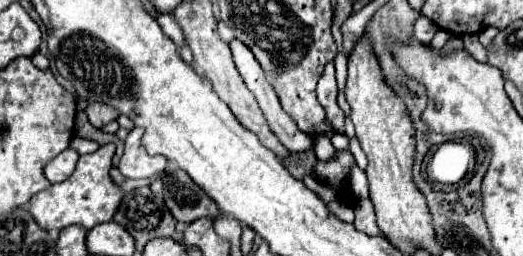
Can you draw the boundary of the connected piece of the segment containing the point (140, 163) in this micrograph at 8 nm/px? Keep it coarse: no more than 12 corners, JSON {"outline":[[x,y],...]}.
{"outline":[[132,128],[118,168],[126,178],[150,178],[166,168],[164,156],[150,156]]}

